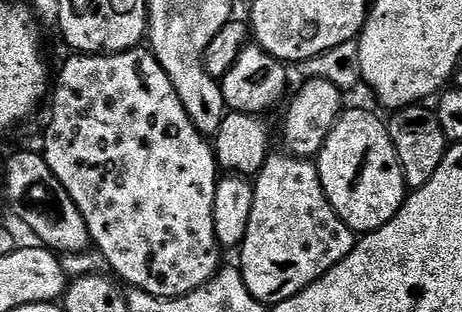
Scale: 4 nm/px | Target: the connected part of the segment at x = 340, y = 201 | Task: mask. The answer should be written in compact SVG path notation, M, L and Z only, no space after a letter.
M364 107L341 112L318 158L320 182L332 209L357 234L372 233L390 220L404 204L404 172L398 163L388 126Z

